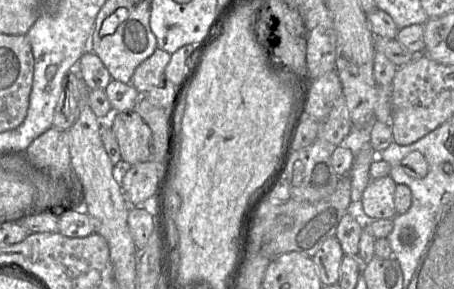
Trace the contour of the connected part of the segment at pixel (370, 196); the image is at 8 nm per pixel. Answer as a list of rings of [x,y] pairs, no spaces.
[[[390,176],[371,180],[362,194],[362,207],[368,221],[393,219],[395,208],[395,190],[397,184]]]

